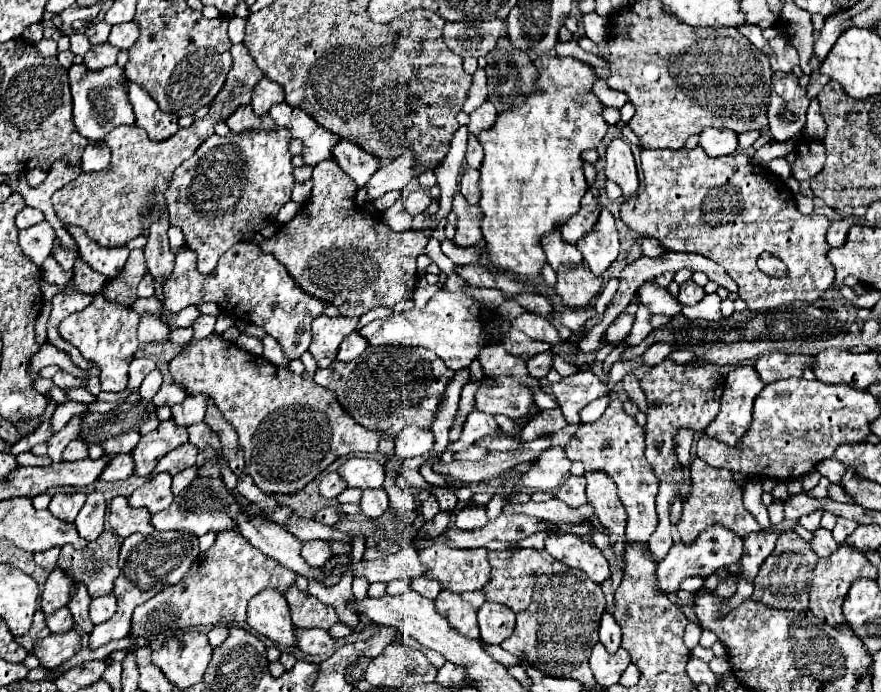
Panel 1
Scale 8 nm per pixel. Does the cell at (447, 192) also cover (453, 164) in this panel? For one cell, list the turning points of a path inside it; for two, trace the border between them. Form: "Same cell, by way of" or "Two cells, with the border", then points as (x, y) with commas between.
Same cell, by way of (449, 178)

